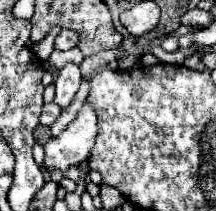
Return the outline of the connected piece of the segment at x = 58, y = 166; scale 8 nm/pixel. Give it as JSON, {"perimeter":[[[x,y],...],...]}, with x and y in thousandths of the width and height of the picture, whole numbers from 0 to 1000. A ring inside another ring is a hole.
{"perimeter":[[[384,493],[356,559],[310,597],[310,616],[208,682],[208,806],[301,815],[329,787],[394,768],[431,701],[440,645],[449,550],[412,493]]]}

